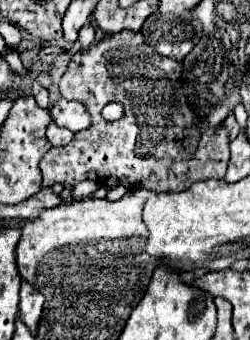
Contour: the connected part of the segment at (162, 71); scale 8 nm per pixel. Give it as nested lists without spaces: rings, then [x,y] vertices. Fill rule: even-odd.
[[[120,31],[114,35],[104,35],[96,39],[90,47],[74,53],[66,73],[60,79],[60,93],[66,99],[80,101],[86,107],[86,111],[92,115],[92,125],[84,131],[78,131],[68,145],[50,149],[44,155],[40,163],[43,187],[51,187],[55,183],[67,183],[74,186],[86,180],[86,175],[90,171],[96,171],[98,181],[106,185],[108,189],[124,185],[128,189],[144,187],[156,193],[184,191],[192,183],[204,181],[204,179],[224,179],[226,165],[230,161],[228,131],[224,129],[224,125],[220,125],[220,129],[208,129],[200,125],[202,121],[196,117],[196,113],[192,113],[192,109],[188,109],[188,101],[182,93],[180,73],[182,73],[180,63],[156,53],[152,47],[144,43],[142,33],[134,33],[134,31]],[[108,101],[118,101],[124,105],[124,111],[126,111],[124,119],[114,121],[114,123],[108,123],[102,119],[100,111]],[[188,125],[200,131],[200,145],[196,153],[190,153],[182,147],[184,131],[188,129]]]

